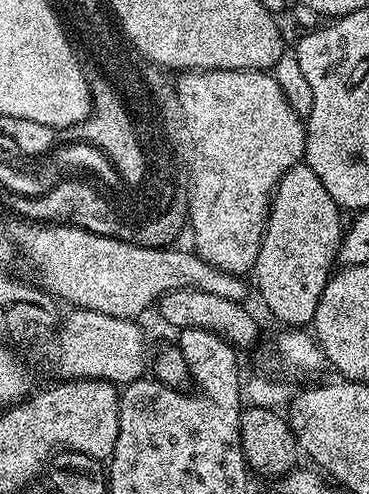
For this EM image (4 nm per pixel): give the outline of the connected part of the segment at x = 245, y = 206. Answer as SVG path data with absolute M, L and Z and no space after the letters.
M187 71L176 76L181 84L181 102L188 115L196 146L193 172L193 208L188 230L198 255L232 275L252 272L259 257L269 204L277 182L305 158L305 124L289 104L283 88L269 71Z

